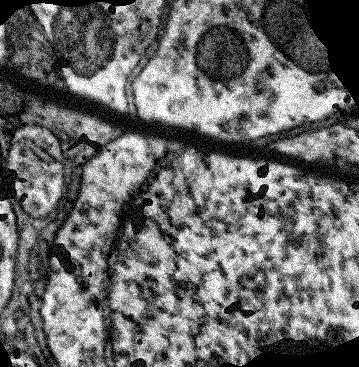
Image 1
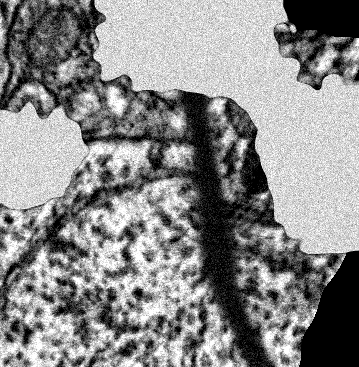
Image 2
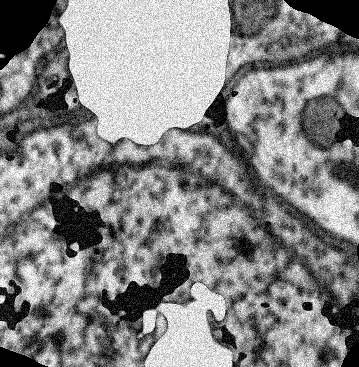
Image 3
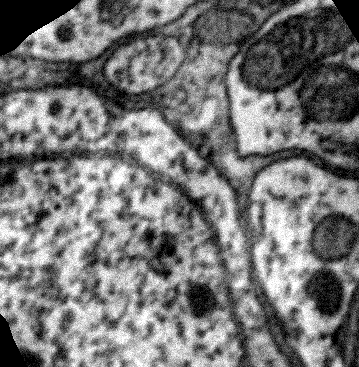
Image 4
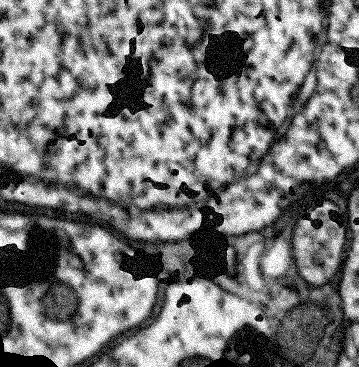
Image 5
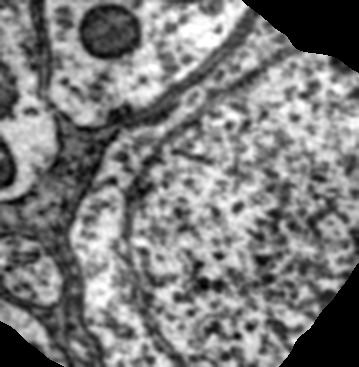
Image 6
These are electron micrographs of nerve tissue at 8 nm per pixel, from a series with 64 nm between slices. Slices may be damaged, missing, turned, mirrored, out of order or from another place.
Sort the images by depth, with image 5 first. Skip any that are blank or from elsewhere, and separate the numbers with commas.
5, 2, 4, 3, 1, 6

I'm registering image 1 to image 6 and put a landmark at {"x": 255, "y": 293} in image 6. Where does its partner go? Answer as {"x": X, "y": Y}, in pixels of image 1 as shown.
{"x": 213, "y": 319}

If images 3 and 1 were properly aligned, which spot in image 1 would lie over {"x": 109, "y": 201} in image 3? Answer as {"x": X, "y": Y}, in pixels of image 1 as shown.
{"x": 150, "y": 230}

